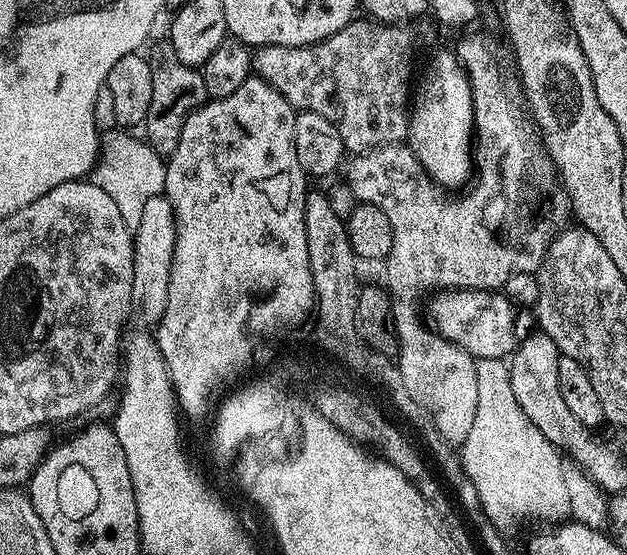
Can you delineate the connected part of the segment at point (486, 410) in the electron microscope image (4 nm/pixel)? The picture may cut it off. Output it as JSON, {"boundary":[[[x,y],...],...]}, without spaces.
{"boundary":[[[484,358],[476,363],[476,422],[466,447],[466,466],[494,520],[509,526],[514,516],[562,522],[570,516],[563,457],[531,420],[512,392],[505,359]]]}

